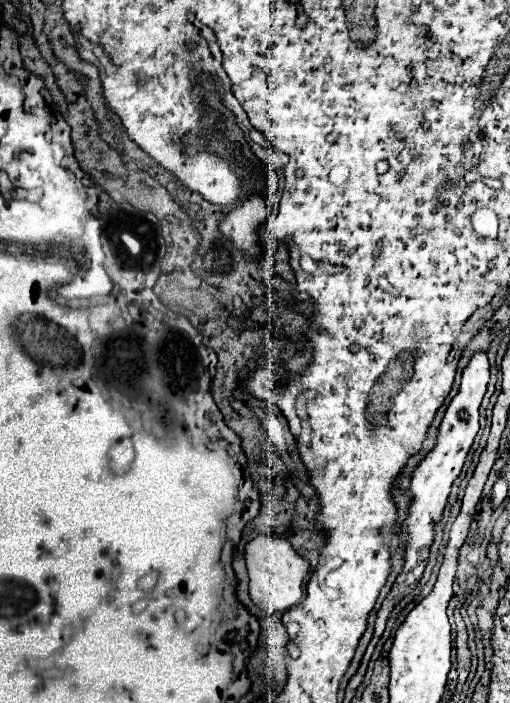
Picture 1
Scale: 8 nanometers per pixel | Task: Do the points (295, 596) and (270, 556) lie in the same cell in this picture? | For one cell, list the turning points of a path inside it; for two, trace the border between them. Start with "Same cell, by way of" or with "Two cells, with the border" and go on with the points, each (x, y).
Same cell, by way of (284, 578)

